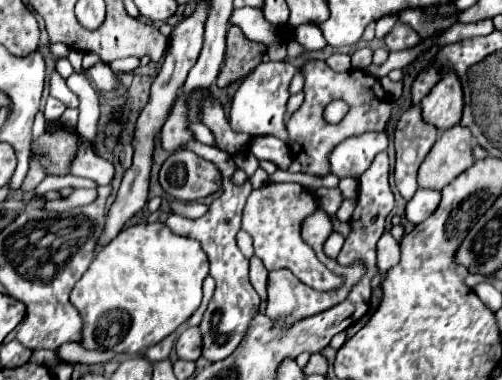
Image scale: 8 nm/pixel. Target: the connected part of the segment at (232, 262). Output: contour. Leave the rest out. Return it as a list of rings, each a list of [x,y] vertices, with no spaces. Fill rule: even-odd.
[[[193,140],[191,144],[187,144],[187,150],[193,150],[195,154],[199,154],[201,158],[213,162],[221,176],[223,176],[223,194],[209,206],[209,212],[197,220],[189,220],[177,214],[171,214],[165,224],[169,226],[171,232],[179,234],[179,236],[187,236],[193,238],[201,244],[203,252],[209,256],[209,264],[211,264],[211,276],[217,282],[215,294],[203,314],[203,320],[199,324],[201,336],[203,336],[203,358],[207,358],[209,362],[217,362],[227,358],[239,344],[239,340],[243,338],[243,332],[255,312],[255,308],[259,306],[261,298],[255,292],[255,288],[249,282],[249,260],[239,252],[237,248],[237,232],[241,228],[241,212],[243,212],[243,204],[247,200],[247,196],[251,194],[251,182],[243,182],[241,186],[235,184],[231,178],[237,172],[235,162],[231,160],[231,156],[227,156],[223,150],[217,150],[213,146],[201,144],[197,140]]]

